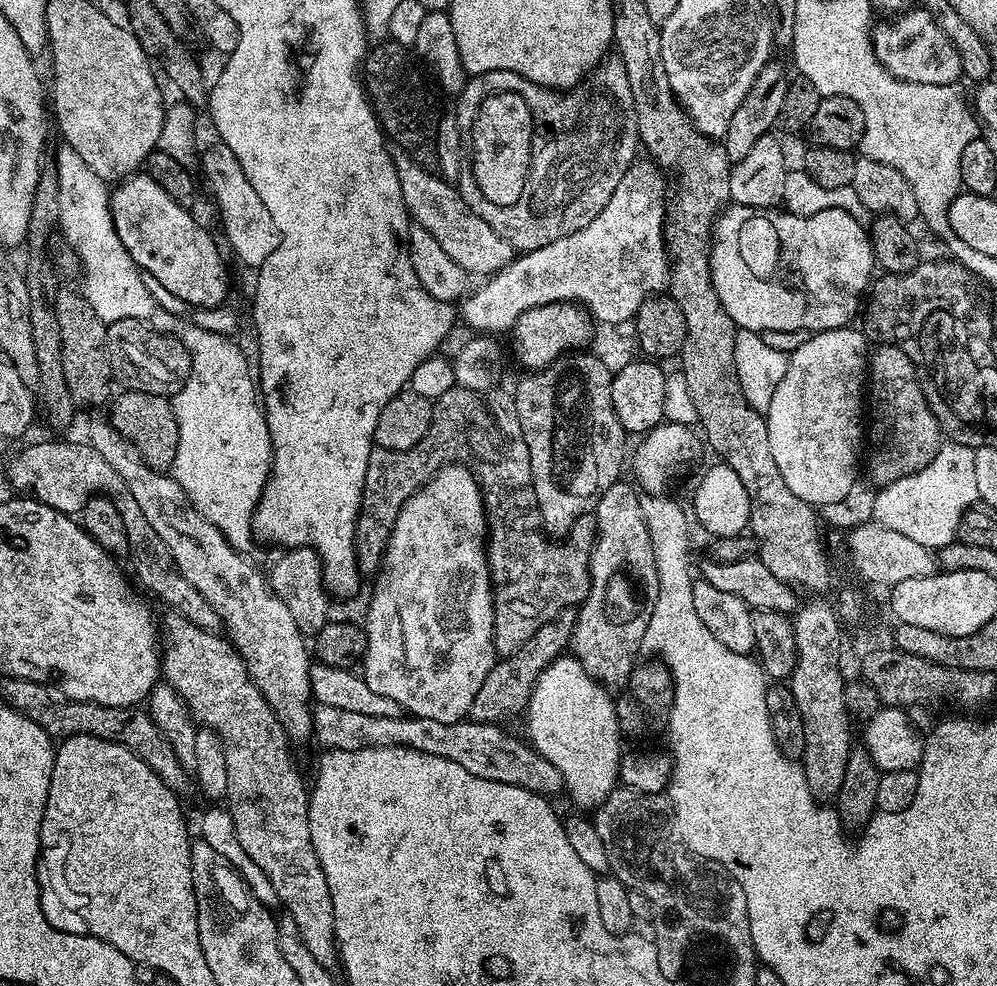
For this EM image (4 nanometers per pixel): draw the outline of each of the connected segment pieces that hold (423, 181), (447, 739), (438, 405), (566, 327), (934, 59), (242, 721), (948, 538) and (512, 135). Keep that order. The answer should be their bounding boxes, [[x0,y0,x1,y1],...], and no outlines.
[[398,158,514,278],[314,704,564,798],[356,386,596,657],[510,302,594,370],[872,6,962,84],[162,614,338,969],[871,443,980,548],[471,92,533,205]]

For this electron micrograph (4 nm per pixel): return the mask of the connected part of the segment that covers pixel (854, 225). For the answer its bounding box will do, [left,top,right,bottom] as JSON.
[712,203,876,333]

